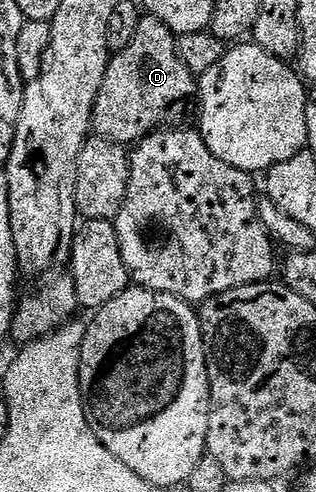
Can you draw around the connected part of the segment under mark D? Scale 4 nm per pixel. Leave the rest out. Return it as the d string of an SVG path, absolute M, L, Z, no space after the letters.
M143 16L128 47L117 50L111 56L104 83L100 83L100 91L96 95L93 132L117 145L133 146L155 132L170 109L189 97L191 100L195 93L196 77L182 61L176 34L160 19Z

